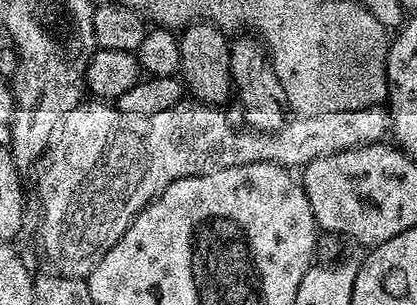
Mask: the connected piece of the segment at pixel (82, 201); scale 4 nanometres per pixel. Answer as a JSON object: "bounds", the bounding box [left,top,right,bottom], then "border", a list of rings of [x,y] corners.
{"bounds":[34,101,391,280],"border":[[[83,101],[76,105],[76,109],[72,109],[58,123],[58,128],[52,133],[50,143],[46,147],[46,151],[42,154],[36,164],[36,172],[34,183],[38,186],[38,207],[42,212],[38,215],[38,247],[46,254],[46,259],[51,263],[53,270],[59,275],[67,275],[70,279],[85,280],[93,271],[94,266],[104,257],[104,253],[108,253],[108,249],[112,249],[112,245],[116,245],[116,241],[120,241],[120,237],[124,237],[124,233],[128,229],[128,225],[132,225],[132,221],[141,213],[153,199],[156,199],[160,193],[164,193],[164,189],[168,189],[168,185],[172,185],[176,181],[180,181],[184,177],[200,177],[208,173],[220,173],[220,169],[232,169],[236,165],[252,165],[253,163],[275,163],[287,169],[305,168],[306,164],[316,161],[316,157],[328,157],[335,155],[341,151],[348,149],[356,149],[364,145],[372,145],[373,143],[383,142],[391,134],[390,112],[385,106],[375,105],[373,107],[361,107],[355,111],[320,111],[316,115],[299,114],[298,119],[283,122],[279,131],[256,131],[253,129],[241,129],[237,131],[234,123],[228,116],[222,112],[217,106],[200,103],[197,101],[183,101],[178,103],[172,109],[164,109],[164,113],[152,113],[152,117],[139,117],[132,113],[120,113],[120,109],[116,105],[111,105],[106,101]]]}

